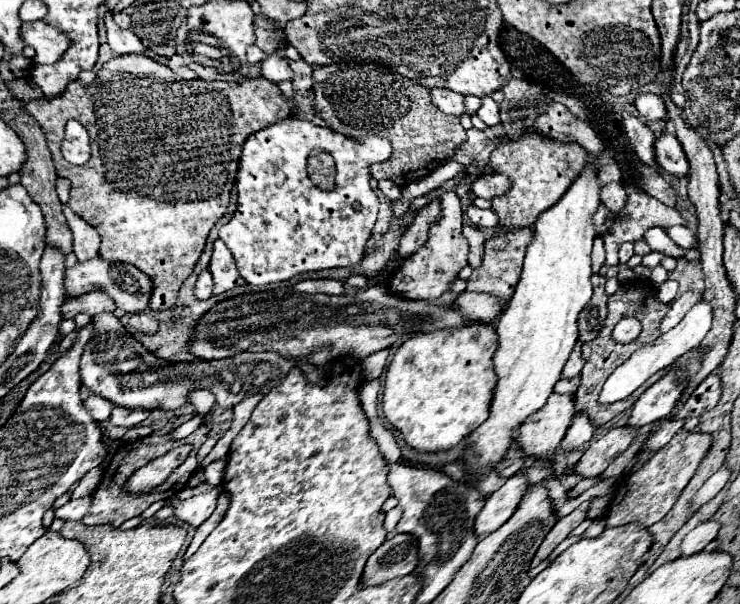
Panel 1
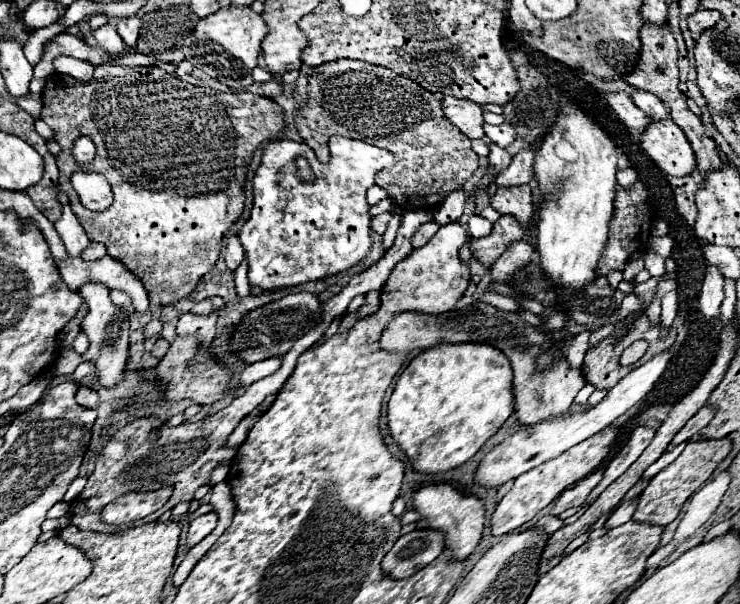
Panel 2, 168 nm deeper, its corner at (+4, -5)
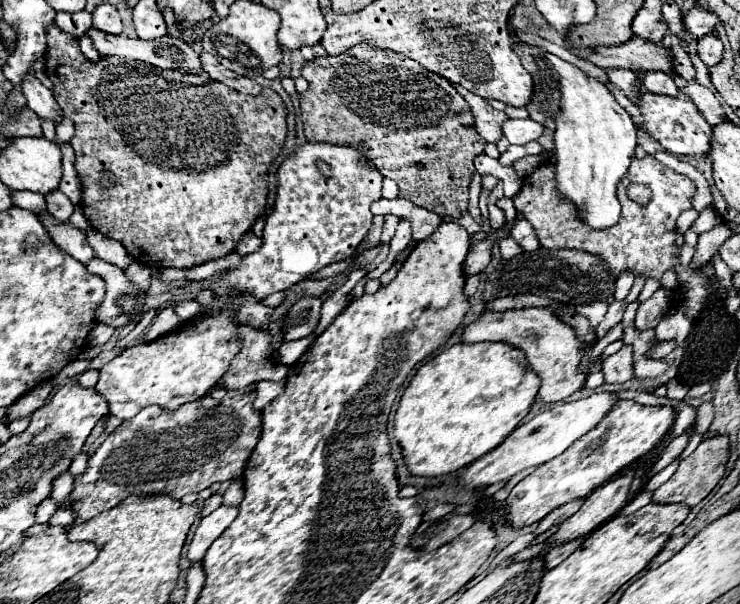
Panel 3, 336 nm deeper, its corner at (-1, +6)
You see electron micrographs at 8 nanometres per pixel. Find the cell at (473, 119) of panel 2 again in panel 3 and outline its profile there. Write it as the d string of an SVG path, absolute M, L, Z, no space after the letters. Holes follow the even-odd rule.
M456 85L456 91L468 101L470 105L470 111L472 111L472 117L474 117L474 127L476 131L486 139L486 141L492 141L496 143L502 133L500 133L500 125L502 121L506 121L508 117L500 111L496 111L494 107L490 107L490 103L478 95L474 95L472 91Z

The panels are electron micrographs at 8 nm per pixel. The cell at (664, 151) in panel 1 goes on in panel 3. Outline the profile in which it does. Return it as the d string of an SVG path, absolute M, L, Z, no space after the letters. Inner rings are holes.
M646 91L642 93L638 107L644 115L642 129L648 131L668 153L688 157L700 157L708 153L712 127L706 123L706 119L698 113L696 105L688 97L660 97Z

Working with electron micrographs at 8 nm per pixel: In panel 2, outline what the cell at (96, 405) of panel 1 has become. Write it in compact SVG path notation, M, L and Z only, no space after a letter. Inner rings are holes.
M81 386L79 390L77 390L77 402L81 404L81 406L85 406L85 408L97 408L99 406L99 396L97 396L97 392L95 390L91 390L91 388L87 388L87 386Z

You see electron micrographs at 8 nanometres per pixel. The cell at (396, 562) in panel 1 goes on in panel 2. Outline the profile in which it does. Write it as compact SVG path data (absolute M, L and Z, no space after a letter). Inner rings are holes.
M413 530L401 536L383 558L383 570L395 580L407 578L431 564L445 550L445 536L439 530Z

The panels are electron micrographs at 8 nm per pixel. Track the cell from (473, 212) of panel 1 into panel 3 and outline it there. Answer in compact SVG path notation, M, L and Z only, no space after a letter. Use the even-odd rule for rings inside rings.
M492 203L488 205L488 215L490 215L490 217L488 217L488 219L490 219L490 225L492 225L494 229L498 229L498 227L506 221L506 219L504 219L504 211L498 209L498 207L492 205Z

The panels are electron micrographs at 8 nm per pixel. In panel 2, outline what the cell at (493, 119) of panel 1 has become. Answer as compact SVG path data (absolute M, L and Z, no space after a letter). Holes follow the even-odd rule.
M507 122L501 124L501 126L489 126L489 124L485 124L485 134L487 134L487 138L489 138L493 144L497 144L497 146L501 146L501 148L511 146L511 144L515 142L515 138L517 138L515 128L511 128Z

